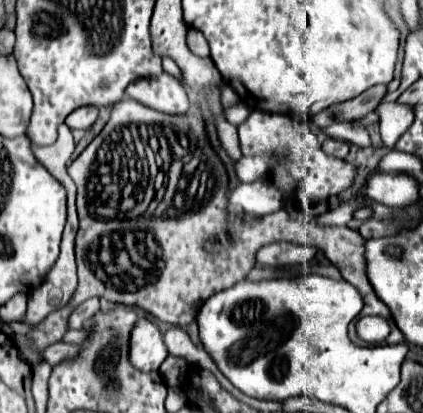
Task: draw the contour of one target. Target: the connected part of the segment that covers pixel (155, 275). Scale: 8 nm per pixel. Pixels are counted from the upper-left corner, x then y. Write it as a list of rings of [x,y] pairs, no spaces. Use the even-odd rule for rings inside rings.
[[[122,99],[118,103],[112,105],[110,109],[110,119],[104,125],[104,129],[98,133],[98,137],[94,137],[94,141],[70,163],[68,167],[68,175],[74,179],[76,187],[78,187],[78,199],[76,199],[76,207],[78,207],[78,217],[80,217],[80,229],[76,235],[76,265],[78,265],[78,287],[70,299],[70,303],[66,307],[60,307],[56,311],[52,311],[42,323],[38,323],[26,337],[30,341],[30,349],[20,349],[20,357],[22,361],[26,361],[32,369],[36,365],[40,365],[42,359],[42,351],[56,343],[62,341],[64,333],[68,331],[68,317],[70,311],[76,309],[76,305],[80,305],[82,301],[90,299],[90,297],[106,297],[108,301],[114,303],[122,303],[122,297],[126,297],[126,293],[138,293],[138,307],[148,311],[150,315],[154,315],[156,319],[164,321],[164,323],[174,323],[174,325],[188,325],[190,321],[194,321],[196,317],[196,309],[194,309],[194,301],[206,301],[208,297],[212,297],[214,293],[232,287],[234,283],[242,281],[248,271],[256,265],[256,251],[264,245],[270,243],[280,243],[280,241],[294,241],[294,243],[302,243],[306,247],[318,247],[320,251],[324,251],[324,255],[332,261],[332,265],[336,265],[342,273],[342,277],[348,283],[354,283],[354,287],[358,287],[366,299],[366,307],[362,309],[360,317],[366,315],[380,315],[390,323],[392,333],[388,335],[388,343],[400,343],[404,341],[402,331],[396,327],[390,309],[376,297],[374,289],[370,287],[370,281],[366,277],[366,257],[364,257],[364,243],[366,239],[362,235],[358,235],[358,231],[350,229],[350,227],[324,227],[324,225],[316,225],[316,223],[300,223],[296,219],[292,219],[286,211],[276,211],[270,215],[264,215],[258,223],[254,225],[236,225],[236,219],[230,217],[228,213],[228,177],[226,171],[218,159],[218,155],[214,153],[214,149],[210,147],[208,139],[206,139],[206,129],[202,123],[200,113],[196,113],[196,117],[172,117],[172,115],[162,115],[156,111],[150,111],[148,107],[142,107],[140,103],[134,103],[134,99]],[[152,151],[152,159],[148,159],[148,153]],[[128,233],[136,233],[138,241],[138,251],[128,249],[134,243],[124,243],[124,235]],[[222,235],[230,235],[234,239],[234,243],[222,251],[222,255],[208,255],[206,251],[202,251],[202,241],[204,239],[216,239]],[[146,237],[150,237],[150,241],[154,239],[154,245],[160,243],[162,253],[160,255],[146,255],[148,245],[146,245]]]

